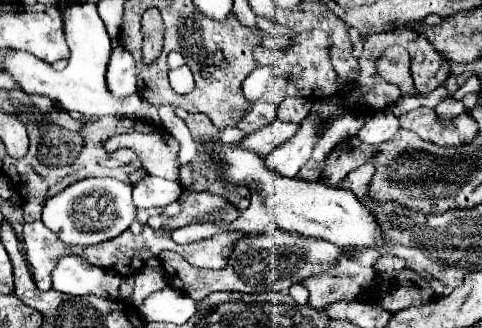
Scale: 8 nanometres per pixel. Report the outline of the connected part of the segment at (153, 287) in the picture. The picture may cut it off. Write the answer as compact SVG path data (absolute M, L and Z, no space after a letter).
M143 266L134 276L135 291L131 297L133 305L141 305L143 299L147 299L153 291L159 291L167 285L167 277L163 275L163 270L160 266L150 268Z

